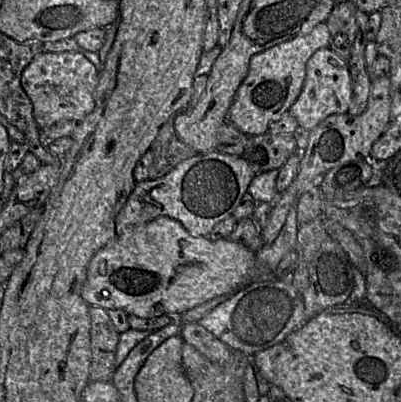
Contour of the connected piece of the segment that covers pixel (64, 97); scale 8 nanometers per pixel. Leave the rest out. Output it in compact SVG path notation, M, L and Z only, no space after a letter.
M81 52L37 54L21 75L21 85L33 105L39 129L65 120L81 121L95 106L94 94L100 70Z

